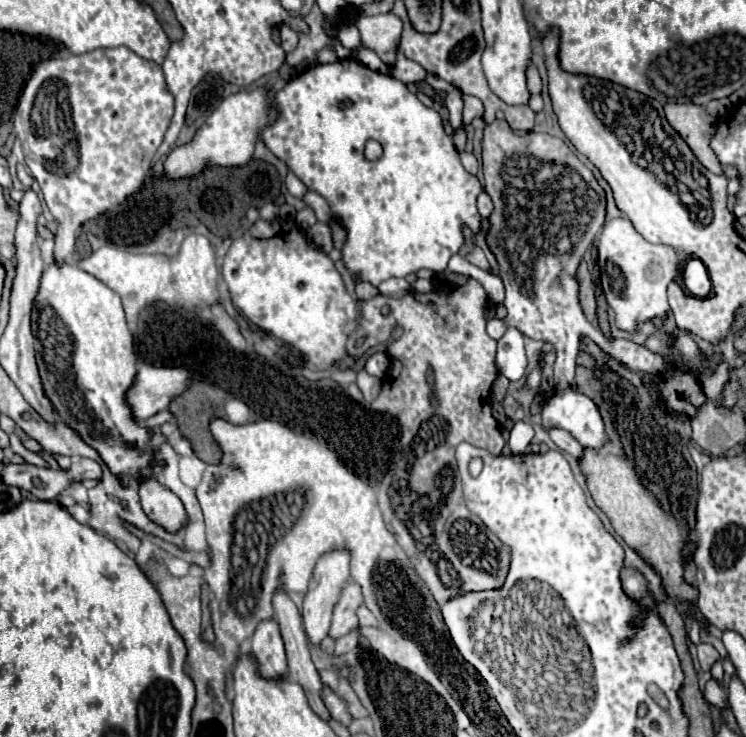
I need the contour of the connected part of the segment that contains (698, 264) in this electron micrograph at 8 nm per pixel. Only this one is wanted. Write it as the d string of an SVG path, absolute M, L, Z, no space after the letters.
M690 259L684 265L682 277L684 277L684 287L690 295L696 295L696 297L710 295L712 285L710 285L710 279L708 279L708 271L706 271L706 267L700 259Z

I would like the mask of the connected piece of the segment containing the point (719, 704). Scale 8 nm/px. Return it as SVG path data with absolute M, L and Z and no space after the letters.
M710 679L710 681L706 683L702 695L704 695L704 701L706 701L708 705L714 705L714 707L720 709L720 711L724 711L724 709L728 707L726 687L724 687L720 681L716 681L716 679Z

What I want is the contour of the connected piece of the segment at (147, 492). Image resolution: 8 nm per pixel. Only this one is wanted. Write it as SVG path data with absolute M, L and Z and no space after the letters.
M154 477L142 479L138 483L138 495L144 513L168 531L178 531L186 525L186 511L182 501Z

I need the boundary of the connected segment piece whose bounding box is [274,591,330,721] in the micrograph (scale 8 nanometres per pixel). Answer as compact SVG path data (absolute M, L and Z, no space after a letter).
M280 591L280 595L276 595L276 599L274 599L274 619L276 619L278 625L280 625L280 633L282 633L282 639L284 639L284 645L286 645L288 677L290 677L292 681L296 681L296 683L302 685L302 689L304 689L304 693L306 693L306 697L308 697L308 703L310 703L312 711L314 711L320 719L328 721L328 719L330 719L328 709L324 707L324 701L320 699L320 689L322 689L324 683L320 681L320 675L318 675L318 671L316 671L316 667L314 667L314 663L312 663L312 659L310 659L308 641L306 641L306 635L304 635L304 629L302 629L300 613L298 613L296 605L292 603L292 599L290 599L284 591Z

